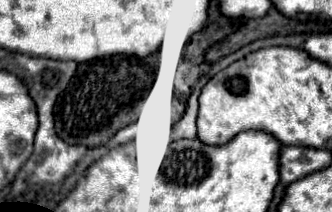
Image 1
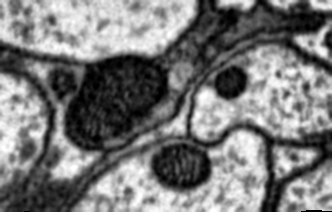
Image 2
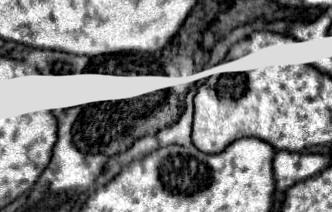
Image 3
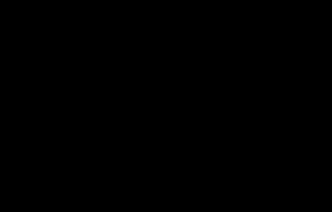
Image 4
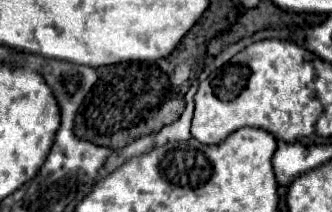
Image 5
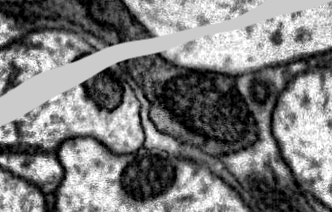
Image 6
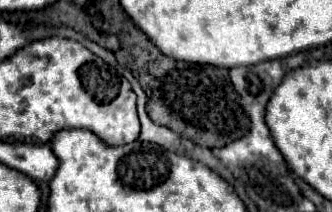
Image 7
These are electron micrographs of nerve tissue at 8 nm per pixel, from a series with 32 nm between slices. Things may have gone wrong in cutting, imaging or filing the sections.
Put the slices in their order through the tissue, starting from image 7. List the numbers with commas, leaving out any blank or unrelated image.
7, 6, 5, 3, 2, 1

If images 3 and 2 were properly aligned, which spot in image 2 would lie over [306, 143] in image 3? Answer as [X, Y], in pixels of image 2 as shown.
[304, 134]

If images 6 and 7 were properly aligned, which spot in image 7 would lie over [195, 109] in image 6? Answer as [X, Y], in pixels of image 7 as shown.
[191, 100]

